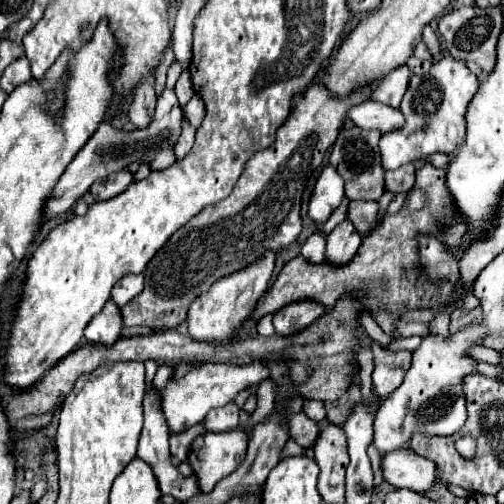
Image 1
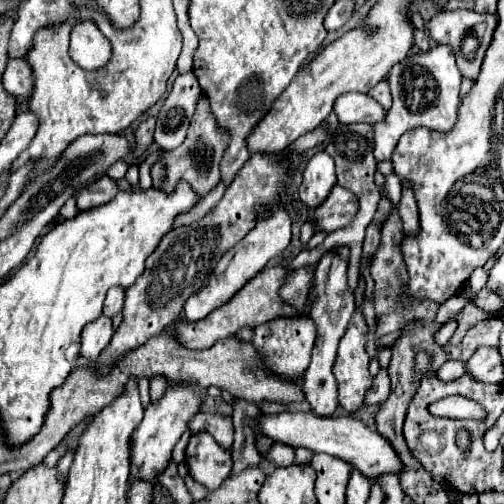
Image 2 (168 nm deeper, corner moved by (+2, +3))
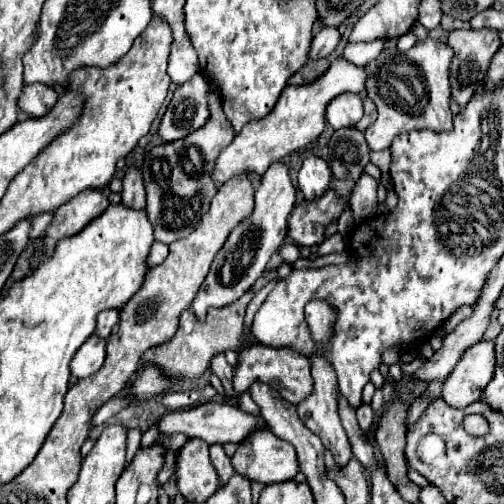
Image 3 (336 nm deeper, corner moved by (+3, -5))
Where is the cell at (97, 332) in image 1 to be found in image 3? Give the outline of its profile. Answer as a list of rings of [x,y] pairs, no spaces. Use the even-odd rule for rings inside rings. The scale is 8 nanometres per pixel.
[[[94,334],[88,336],[88,340],[78,348],[74,360],[70,362],[72,376],[76,378],[92,376],[104,364],[104,354],[106,354],[106,338]]]

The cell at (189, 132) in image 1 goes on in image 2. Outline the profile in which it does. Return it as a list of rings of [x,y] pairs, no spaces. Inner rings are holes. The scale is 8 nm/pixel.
[[[160,151],[150,153],[139,166],[139,181],[136,185],[132,185],[132,191],[147,190],[152,187],[152,178],[150,169],[161,156]]]

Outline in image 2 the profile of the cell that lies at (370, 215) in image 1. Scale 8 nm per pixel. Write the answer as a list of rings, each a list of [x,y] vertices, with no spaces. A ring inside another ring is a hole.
[[[335,184],[325,202],[321,202],[313,212],[315,228],[323,232],[333,232],[337,228],[343,228],[357,214],[357,204],[359,202],[353,192]]]

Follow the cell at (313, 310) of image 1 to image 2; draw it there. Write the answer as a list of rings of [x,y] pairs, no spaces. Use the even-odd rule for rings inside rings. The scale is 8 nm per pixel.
[[[307,316],[271,320],[271,324],[253,328],[251,344],[255,352],[261,354],[259,358],[265,360],[265,368],[269,368],[269,372],[281,376],[287,382],[303,380],[303,374],[311,362],[311,350],[315,346],[315,324]]]

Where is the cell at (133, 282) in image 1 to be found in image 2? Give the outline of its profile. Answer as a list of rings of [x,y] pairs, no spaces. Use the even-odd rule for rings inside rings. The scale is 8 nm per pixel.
[[[111,288],[107,292],[107,298],[105,298],[105,304],[103,304],[103,314],[107,318],[113,318],[121,312],[123,308],[123,298],[125,298],[125,290],[123,288]]]

